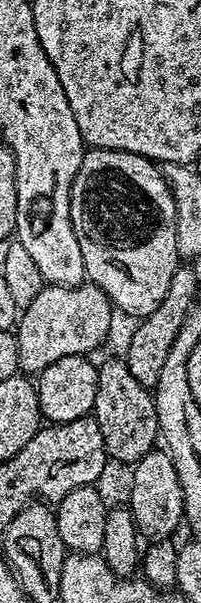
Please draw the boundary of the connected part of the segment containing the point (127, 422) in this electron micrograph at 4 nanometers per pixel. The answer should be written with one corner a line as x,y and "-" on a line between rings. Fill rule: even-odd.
125,361
106,362
98,366
98,387
92,417
100,424
106,453
113,461
115,458
127,464
139,462
147,452
155,449
159,441
154,395
140,384
140,380
133,378

